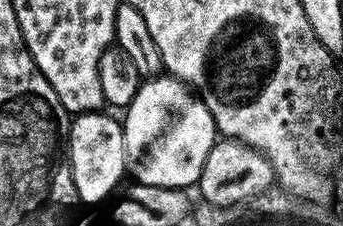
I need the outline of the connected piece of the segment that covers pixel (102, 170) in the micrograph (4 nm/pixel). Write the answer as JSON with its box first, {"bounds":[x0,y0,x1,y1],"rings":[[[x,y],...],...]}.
{"bounds":[70,114,129,207],"rings":[[[90,114],[75,119],[76,127],[70,130],[70,161],[76,173],[76,183],[81,203],[85,207],[107,206],[113,203],[118,192],[129,185],[128,157],[124,151],[124,131],[121,123],[104,114]]]}

